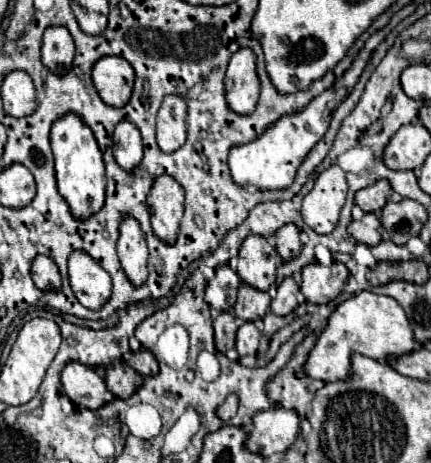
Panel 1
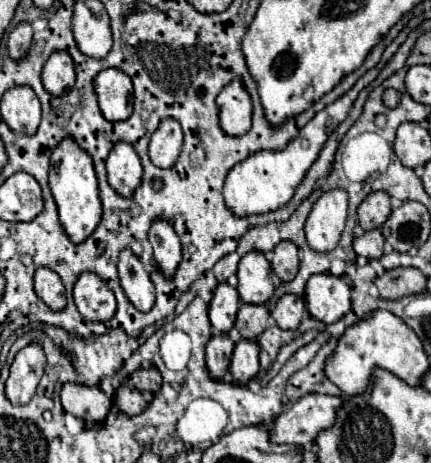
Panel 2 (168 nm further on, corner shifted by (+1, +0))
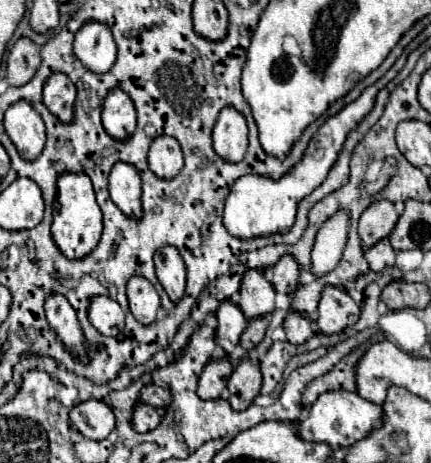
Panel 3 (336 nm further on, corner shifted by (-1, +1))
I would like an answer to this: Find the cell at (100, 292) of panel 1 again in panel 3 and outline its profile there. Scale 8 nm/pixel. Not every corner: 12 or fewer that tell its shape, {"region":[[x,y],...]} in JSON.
{"region":[[95,297],[89,321],[101,335],[117,337],[125,313],[111,297]]}

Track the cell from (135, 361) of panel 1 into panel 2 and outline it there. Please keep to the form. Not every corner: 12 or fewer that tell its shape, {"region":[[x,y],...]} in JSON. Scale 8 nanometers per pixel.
{"region":[[155,366],[139,368],[129,378],[137,390],[157,392],[161,374]]}

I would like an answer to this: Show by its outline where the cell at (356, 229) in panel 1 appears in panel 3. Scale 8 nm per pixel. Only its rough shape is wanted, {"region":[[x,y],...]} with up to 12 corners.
{"region":[[389,239],[365,249],[371,271],[381,273],[395,263]]}

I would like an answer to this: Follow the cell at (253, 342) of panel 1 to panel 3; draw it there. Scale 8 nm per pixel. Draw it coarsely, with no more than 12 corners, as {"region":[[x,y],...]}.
{"region":[[241,361],[227,383],[235,411],[247,409],[261,391],[261,371]]}

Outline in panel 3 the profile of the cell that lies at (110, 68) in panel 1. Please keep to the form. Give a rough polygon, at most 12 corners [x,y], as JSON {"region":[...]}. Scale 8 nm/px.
{"region":[[113,89],[103,101],[103,127],[117,141],[135,133],[135,105]]}

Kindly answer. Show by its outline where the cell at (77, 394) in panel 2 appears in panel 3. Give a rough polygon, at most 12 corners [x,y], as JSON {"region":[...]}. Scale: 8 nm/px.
{"region":[[105,401],[71,409],[71,425],[87,439],[103,441],[115,429]]}

